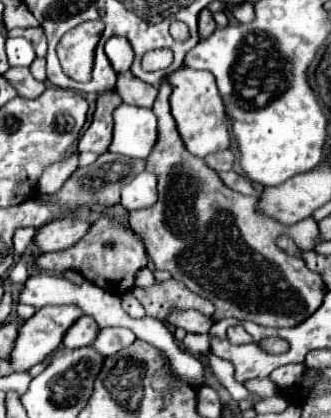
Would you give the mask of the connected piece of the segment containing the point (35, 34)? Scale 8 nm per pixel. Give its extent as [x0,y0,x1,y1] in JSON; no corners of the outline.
[16,29,48,57]

